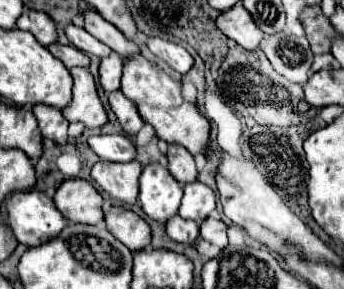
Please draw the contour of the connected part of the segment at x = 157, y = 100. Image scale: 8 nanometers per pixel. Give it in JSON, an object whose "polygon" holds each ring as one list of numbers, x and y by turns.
{"polygon":[[135,53,125,59,123,63,123,77,121,77,121,91,127,99,131,99,139,115,145,123,155,129,155,135,167,143,183,145,189,153,205,153,207,139,209,139,209,121,197,111,193,103,187,103,181,97,181,83,165,73,155,63,147,61,143,55]]}

